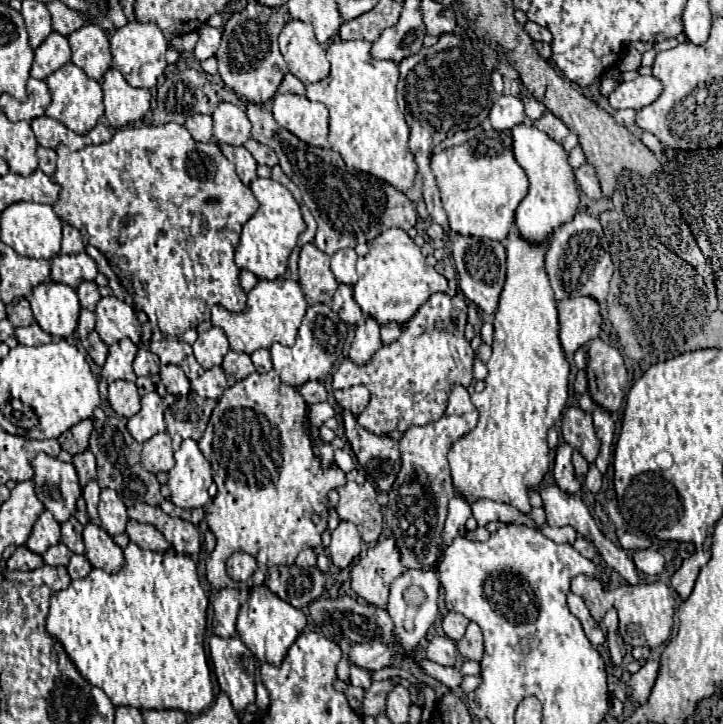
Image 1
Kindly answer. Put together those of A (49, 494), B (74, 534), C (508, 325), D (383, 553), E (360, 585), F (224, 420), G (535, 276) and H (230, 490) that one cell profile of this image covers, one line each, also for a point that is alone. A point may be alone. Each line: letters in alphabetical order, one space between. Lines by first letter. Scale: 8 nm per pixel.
A
B
C G
D E
F H

